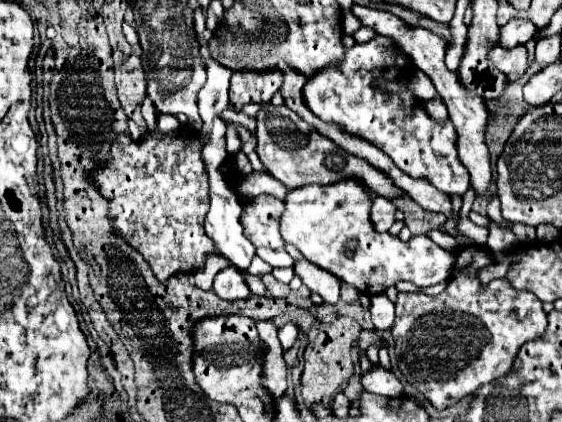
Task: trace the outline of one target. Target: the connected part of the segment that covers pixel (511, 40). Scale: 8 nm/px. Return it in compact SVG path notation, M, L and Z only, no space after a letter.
M513 19L513 21L509 21L509 25L501 27L501 47L513 49L517 45L525 45L533 37L535 31L537 29L533 29L533 25L529 25L529 21Z

